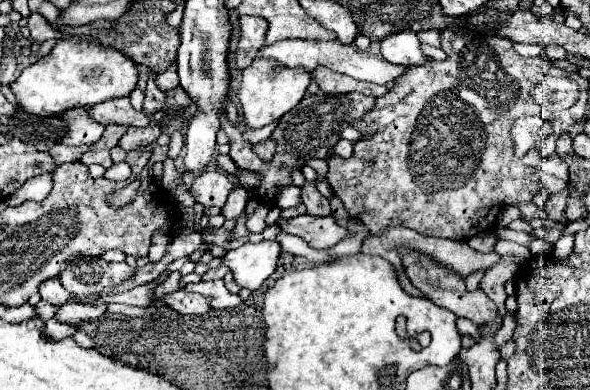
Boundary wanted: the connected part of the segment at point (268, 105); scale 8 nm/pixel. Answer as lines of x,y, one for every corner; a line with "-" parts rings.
255,58
253,64
243,70
241,86
237,92
237,98
243,108
243,122
249,128
263,128
263,126
279,120
287,110
295,108
295,104
301,102
309,82
311,82
311,74
303,72
301,68
291,70
291,68
279,66
271,60

